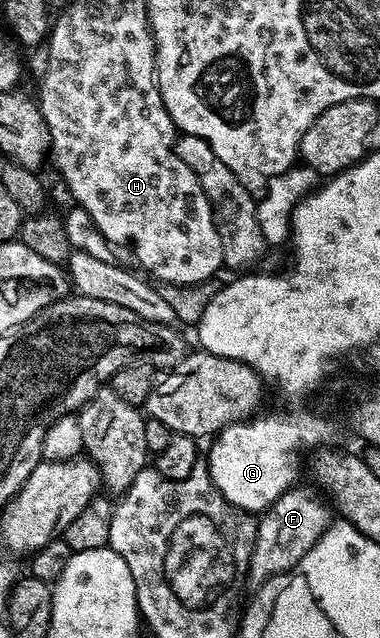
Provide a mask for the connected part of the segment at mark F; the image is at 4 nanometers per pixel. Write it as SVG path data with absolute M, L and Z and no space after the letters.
M306 485L290 488L260 515L256 523L253 552L247 564L246 581L250 585L252 582L252 587L258 588L270 578L290 572L333 524L330 505L322 497L315 496L312 485Z

